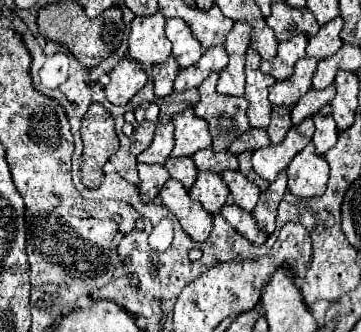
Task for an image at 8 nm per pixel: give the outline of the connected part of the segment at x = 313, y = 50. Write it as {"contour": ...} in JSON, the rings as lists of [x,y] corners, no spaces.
{"contour":[[[337,17],[333,21],[329,21],[327,25],[323,25],[319,29],[319,33],[315,37],[309,39],[309,45],[307,45],[307,57],[315,57],[315,59],[325,59],[329,55],[333,55],[341,45],[341,27],[343,27],[343,19]]]}

